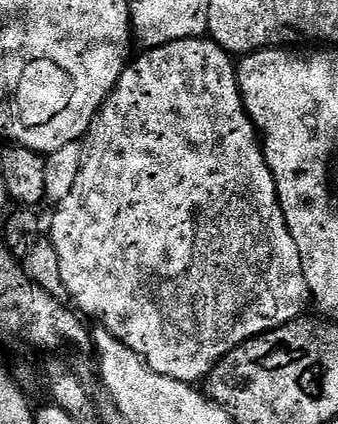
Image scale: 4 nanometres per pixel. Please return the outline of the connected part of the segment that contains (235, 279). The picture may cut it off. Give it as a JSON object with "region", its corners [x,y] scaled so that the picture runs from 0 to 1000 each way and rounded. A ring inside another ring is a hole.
{"region":[[[618,87],[506,97],[417,125],[408,139],[402,132],[352,182],[269,302],[275,340],[260,340],[257,373],[225,441],[178,476],[157,507],[151,566],[172,590],[186,663],[213,712],[228,712],[225,722],[243,736],[251,731],[257,741],[302,752],[322,769],[314,774],[414,837],[438,866],[459,870],[459,880],[482,880],[562,908],[580,906],[580,894],[604,896],[627,882],[636,861],[651,858],[669,837],[757,790],[787,790],[820,771],[893,750],[905,741],[902,722],[920,715],[914,665],[902,651],[905,613],[855,542],[855,519],[843,514],[843,491],[825,467],[820,417],[796,389],[790,358],[701,198],[701,160],[692,132]]]}

